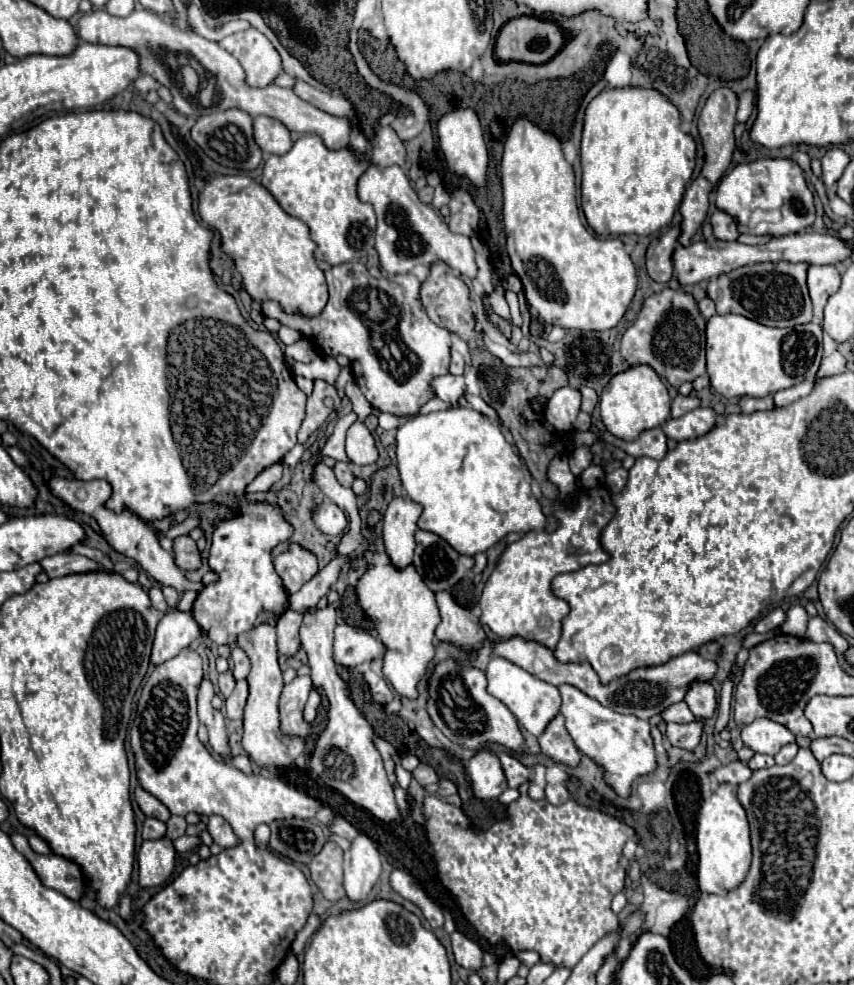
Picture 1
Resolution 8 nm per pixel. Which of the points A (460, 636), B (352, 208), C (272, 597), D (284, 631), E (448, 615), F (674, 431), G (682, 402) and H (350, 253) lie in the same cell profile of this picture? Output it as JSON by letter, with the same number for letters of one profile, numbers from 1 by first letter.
{"A":1,"B":2,"C":3,"D":4,"E":1,"F":5,"G":6,"H":2}

